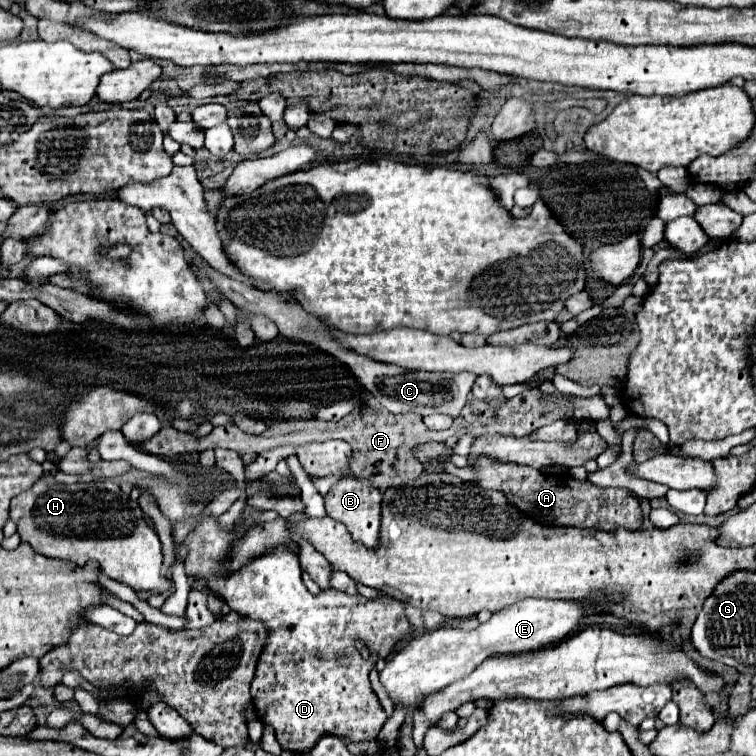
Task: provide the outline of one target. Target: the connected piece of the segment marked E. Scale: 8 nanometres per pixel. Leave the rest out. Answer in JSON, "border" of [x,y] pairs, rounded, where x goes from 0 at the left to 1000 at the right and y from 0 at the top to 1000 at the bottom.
{"border":[[[694,791],[657,812],[652,812],[642,825],[634,825],[628,833],[610,831],[578,831],[573,836],[562,836],[554,844],[538,849],[525,865],[512,873],[512,881],[501,892],[507,907],[512,910],[517,926],[530,929],[544,942],[538,944],[536,963],[544,968],[546,955],[544,947],[549,942],[549,929],[560,918],[573,918],[586,913],[589,907],[615,897],[626,884],[631,884],[642,870],[655,865],[687,865],[721,857],[726,852],[742,849],[766,820],[779,815],[779,802],[774,796],[747,796],[747,794],[708,794]]]}

